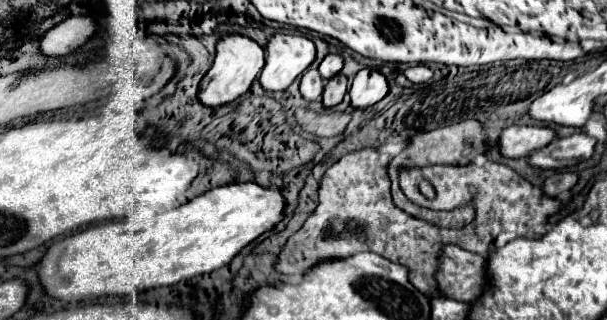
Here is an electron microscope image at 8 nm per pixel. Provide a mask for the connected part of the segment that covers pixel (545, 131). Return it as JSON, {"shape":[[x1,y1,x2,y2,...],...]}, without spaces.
{"shape":[[507,127,499,135,499,153,507,159,521,159,527,157,531,151,545,147,555,133,549,127]]}

